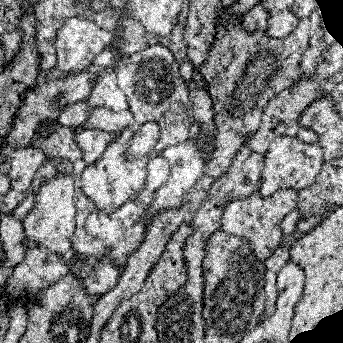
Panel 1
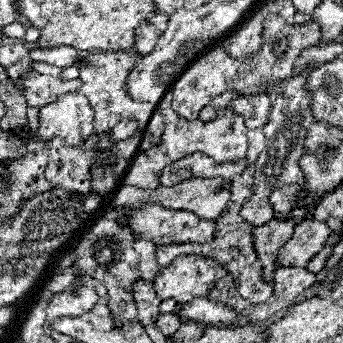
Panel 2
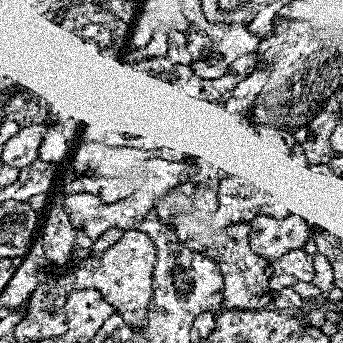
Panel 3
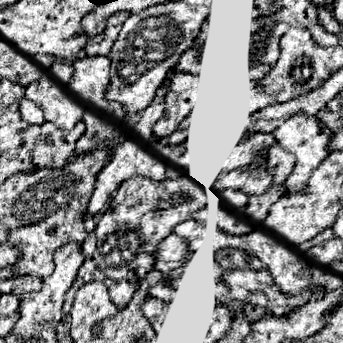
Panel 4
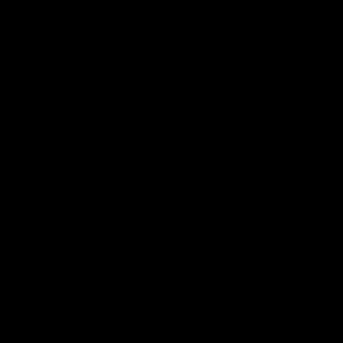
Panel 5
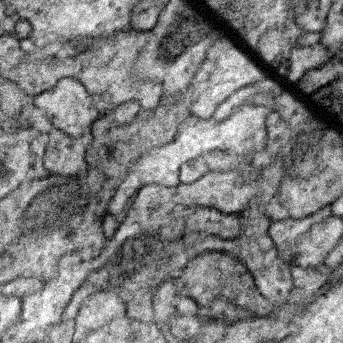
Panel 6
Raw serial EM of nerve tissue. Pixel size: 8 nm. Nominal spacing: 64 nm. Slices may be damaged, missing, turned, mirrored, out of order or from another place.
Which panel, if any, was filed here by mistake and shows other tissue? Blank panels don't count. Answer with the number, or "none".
none

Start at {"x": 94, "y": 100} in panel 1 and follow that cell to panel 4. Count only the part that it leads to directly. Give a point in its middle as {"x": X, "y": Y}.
{"x": 173, "y": 255}

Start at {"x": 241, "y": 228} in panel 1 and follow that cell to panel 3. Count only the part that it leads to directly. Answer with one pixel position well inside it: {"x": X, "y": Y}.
{"x": 245, "y": 286}

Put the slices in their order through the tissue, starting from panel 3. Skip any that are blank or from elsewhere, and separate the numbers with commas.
3, 2, 6, 4, 1

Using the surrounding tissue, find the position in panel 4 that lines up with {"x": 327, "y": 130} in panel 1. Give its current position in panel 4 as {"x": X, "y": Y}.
{"x": 14, "y": 111}

